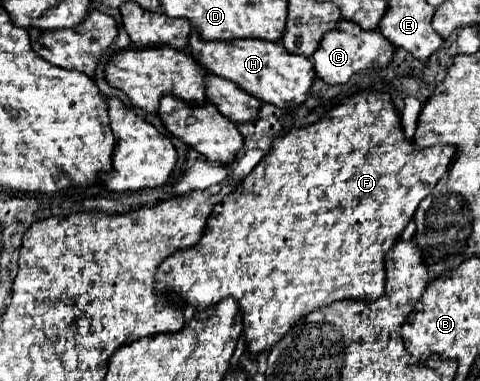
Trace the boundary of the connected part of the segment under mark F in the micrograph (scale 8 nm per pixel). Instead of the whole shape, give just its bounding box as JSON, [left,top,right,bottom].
[156,90,456,354]

